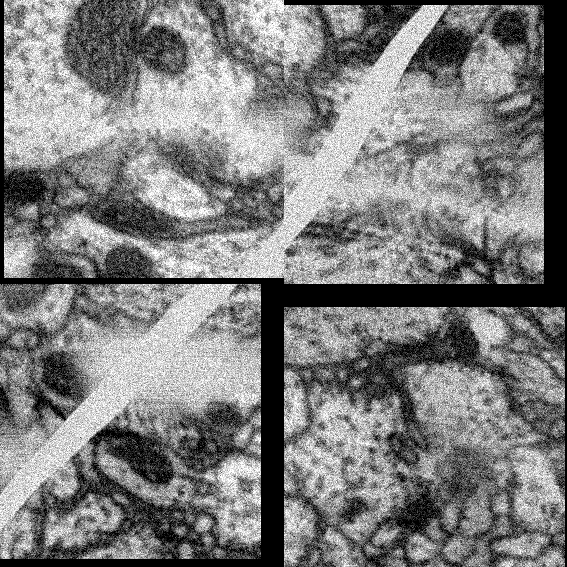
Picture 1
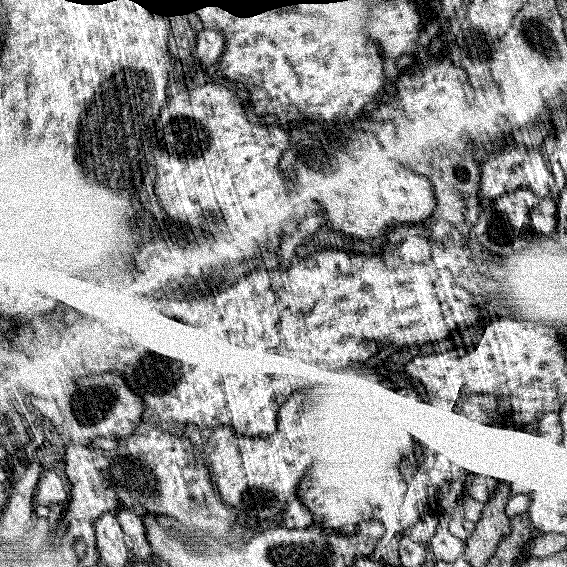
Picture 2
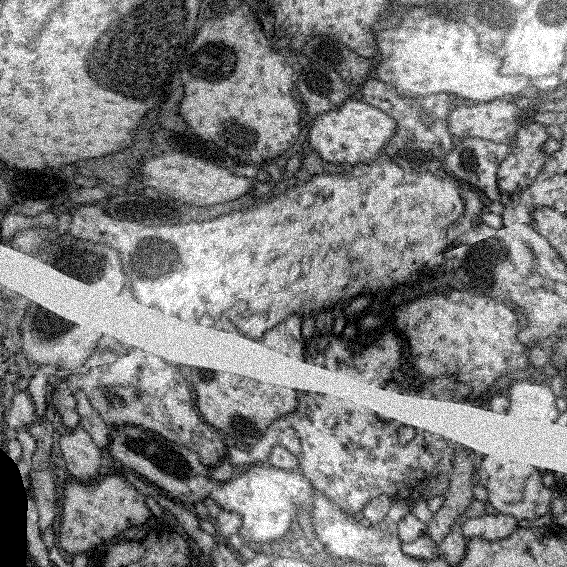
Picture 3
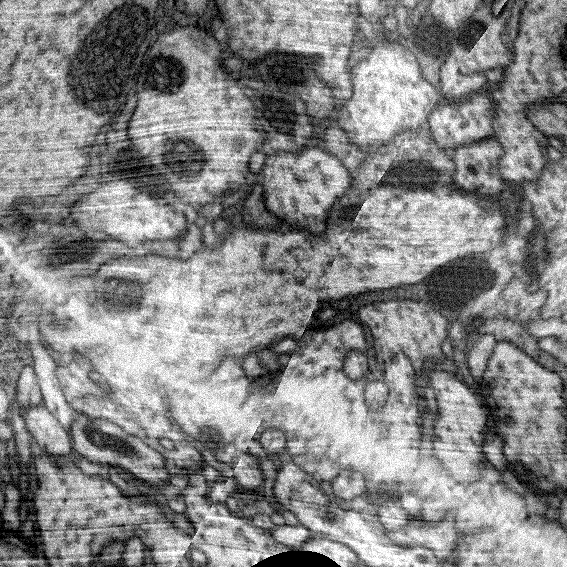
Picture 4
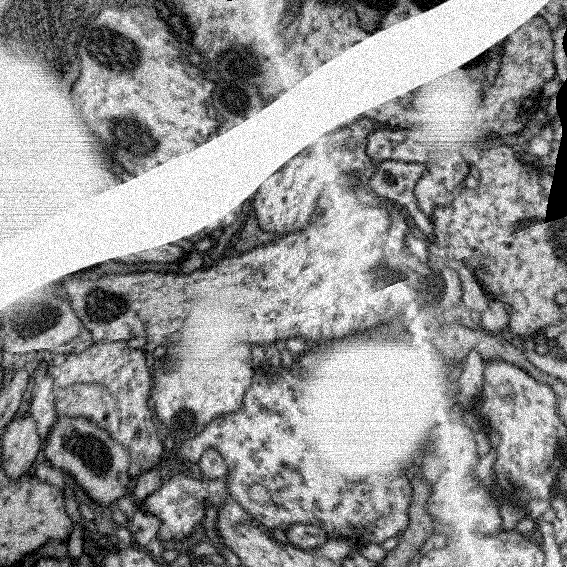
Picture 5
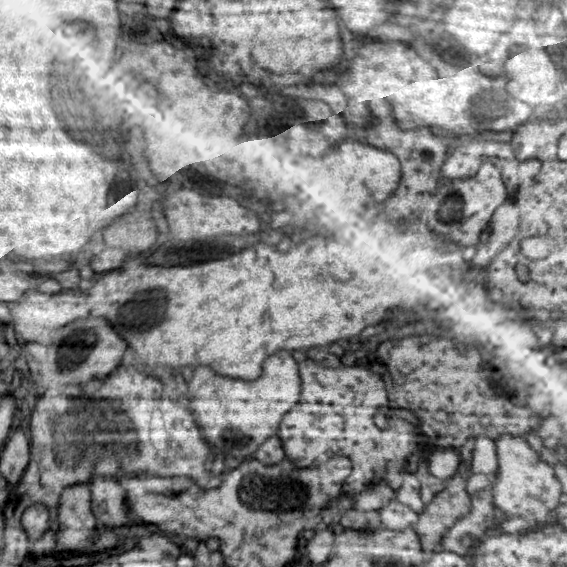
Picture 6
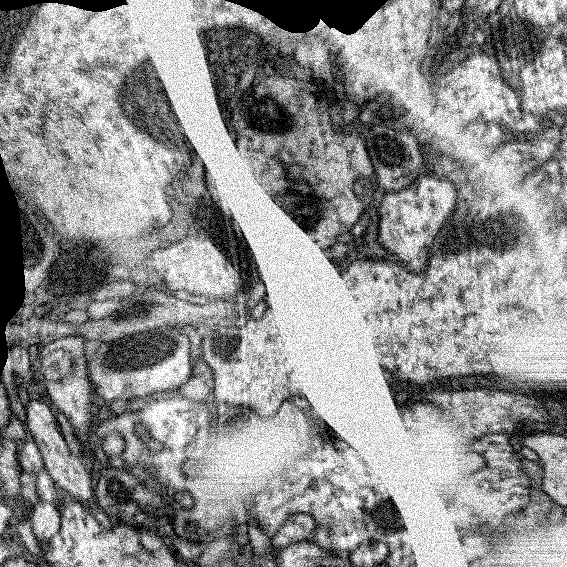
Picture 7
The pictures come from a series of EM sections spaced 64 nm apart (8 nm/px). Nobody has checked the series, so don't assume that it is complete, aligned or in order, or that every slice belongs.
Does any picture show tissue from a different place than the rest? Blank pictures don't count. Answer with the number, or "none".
none

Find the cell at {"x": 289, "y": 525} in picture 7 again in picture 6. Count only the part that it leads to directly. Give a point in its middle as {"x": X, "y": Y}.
{"x": 270, "y": 452}

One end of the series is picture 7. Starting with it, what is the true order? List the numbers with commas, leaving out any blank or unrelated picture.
7, 4, 5, 3, 1, 2, 6

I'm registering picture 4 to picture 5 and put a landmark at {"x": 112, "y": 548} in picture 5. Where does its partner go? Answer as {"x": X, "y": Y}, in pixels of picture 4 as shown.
{"x": 169, "y": 537}

